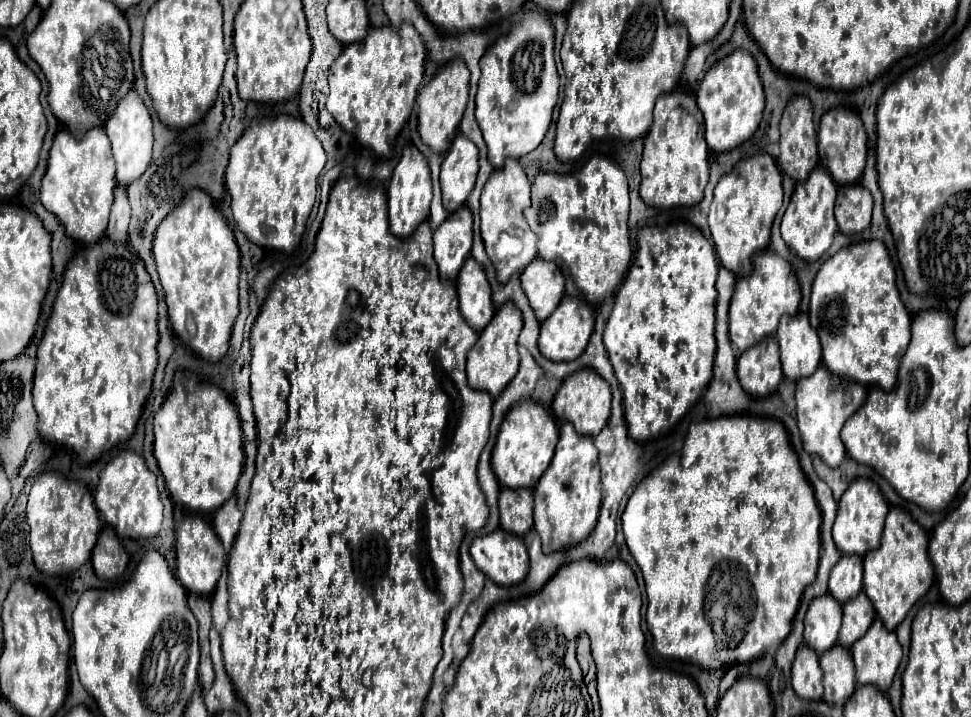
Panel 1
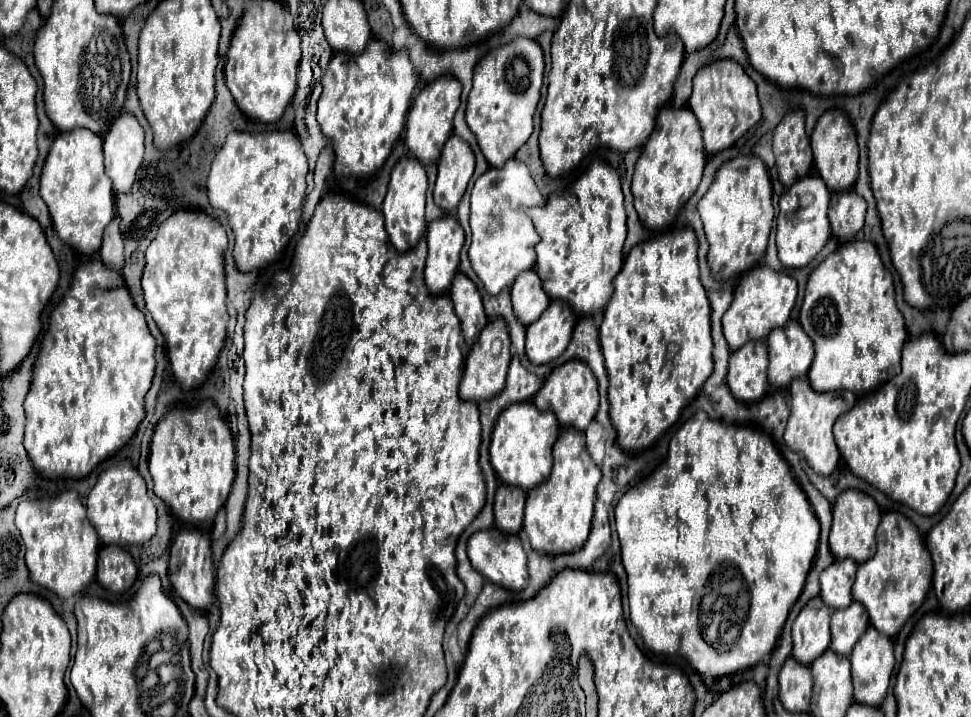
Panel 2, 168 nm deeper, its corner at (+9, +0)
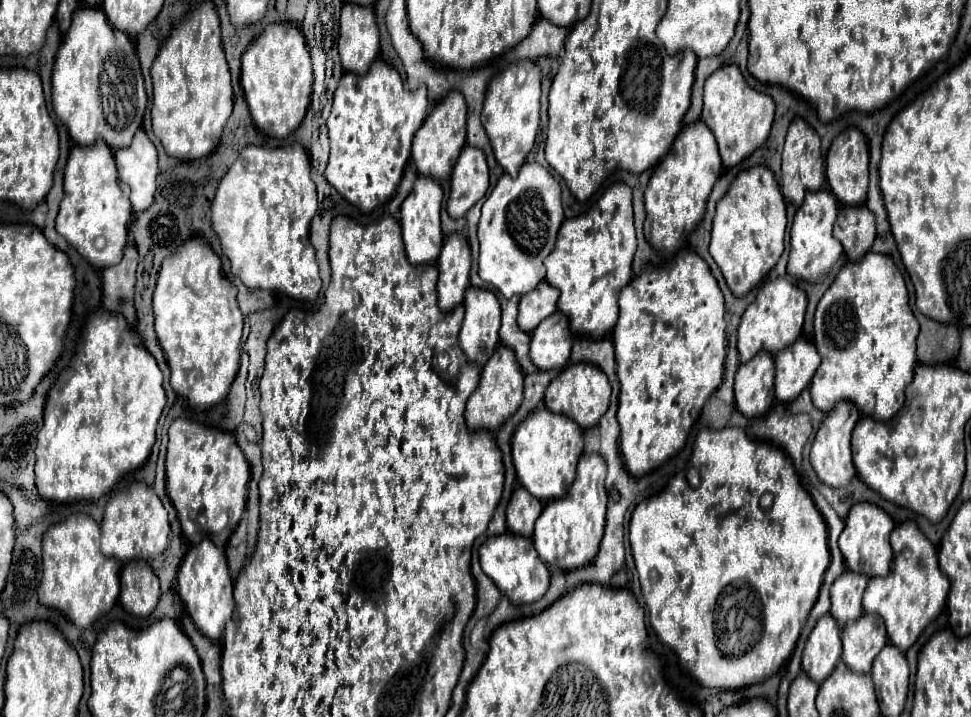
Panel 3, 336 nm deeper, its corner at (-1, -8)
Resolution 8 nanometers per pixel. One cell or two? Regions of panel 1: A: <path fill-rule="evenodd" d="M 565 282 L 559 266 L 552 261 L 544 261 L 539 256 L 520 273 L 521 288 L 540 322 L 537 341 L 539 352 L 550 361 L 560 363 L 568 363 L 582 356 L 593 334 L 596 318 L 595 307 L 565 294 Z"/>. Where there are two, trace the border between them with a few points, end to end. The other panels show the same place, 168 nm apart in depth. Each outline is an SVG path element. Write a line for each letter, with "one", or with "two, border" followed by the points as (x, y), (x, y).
A: two, border (565, 294), (550, 315), (540, 322)

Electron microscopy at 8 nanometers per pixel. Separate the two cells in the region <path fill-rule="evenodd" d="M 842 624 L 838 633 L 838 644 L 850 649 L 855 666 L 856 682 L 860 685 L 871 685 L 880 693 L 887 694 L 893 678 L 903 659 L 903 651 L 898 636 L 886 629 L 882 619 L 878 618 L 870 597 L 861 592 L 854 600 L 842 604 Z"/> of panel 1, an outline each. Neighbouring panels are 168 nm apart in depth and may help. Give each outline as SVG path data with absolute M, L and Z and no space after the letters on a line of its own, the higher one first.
M861 592L854 600L842 604L842 624L838 633L838 644L851 649L851 646L863 637L878 618L870 597Z
M875 618L867 633L851 646L856 682L871 685L880 693L887 694L903 659L898 636L886 629L882 619Z

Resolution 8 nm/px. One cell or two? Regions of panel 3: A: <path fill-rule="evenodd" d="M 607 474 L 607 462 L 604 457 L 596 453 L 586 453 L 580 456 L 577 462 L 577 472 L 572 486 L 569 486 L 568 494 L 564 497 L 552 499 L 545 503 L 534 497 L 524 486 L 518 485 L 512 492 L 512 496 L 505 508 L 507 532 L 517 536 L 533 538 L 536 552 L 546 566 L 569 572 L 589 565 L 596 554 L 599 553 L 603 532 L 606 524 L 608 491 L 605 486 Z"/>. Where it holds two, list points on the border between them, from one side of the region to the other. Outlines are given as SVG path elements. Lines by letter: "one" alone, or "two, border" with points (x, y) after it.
A: two, border (544, 503), (541, 513), (534, 524), (533, 537)

